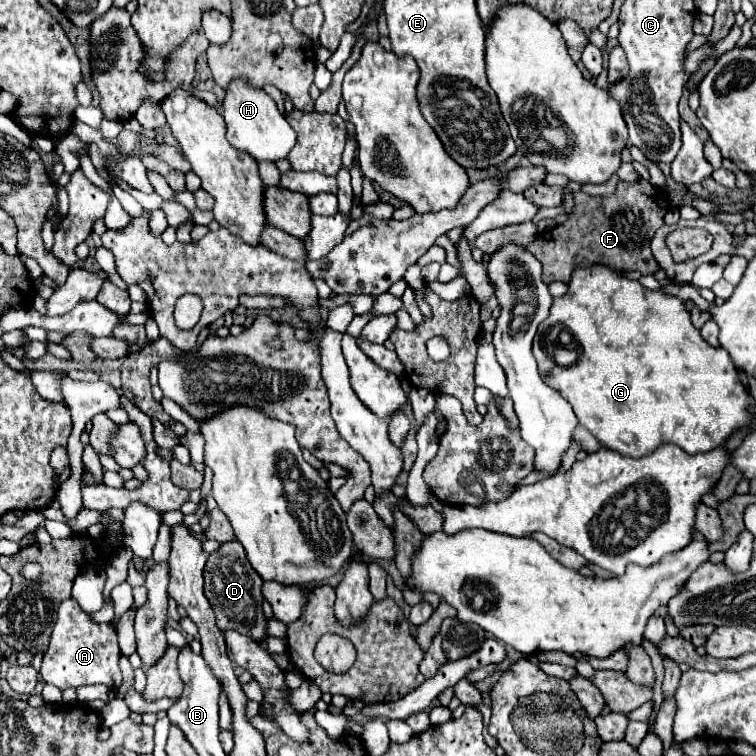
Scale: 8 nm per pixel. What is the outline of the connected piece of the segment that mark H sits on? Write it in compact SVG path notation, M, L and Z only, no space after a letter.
M238 76L226 86L226 96L222 102L222 116L228 126L228 140L232 146L248 152L254 160L270 160L276 162L278 158L286 158L292 146L296 144L296 132L286 122L284 114L278 112L274 100L260 88L250 86L248 78Z

